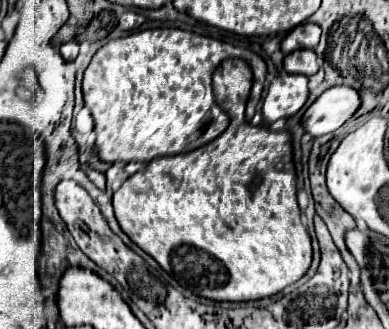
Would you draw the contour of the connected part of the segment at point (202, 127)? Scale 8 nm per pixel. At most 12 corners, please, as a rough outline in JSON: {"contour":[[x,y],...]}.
{"contour":[[180,29],[106,43],[82,81],[106,163],[188,153],[230,121],[212,73],[260,55]]}

